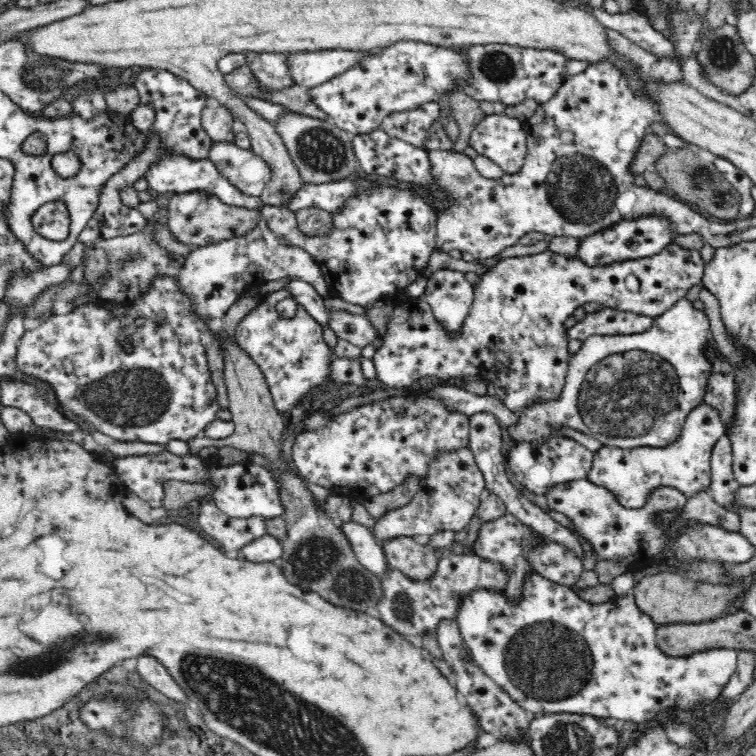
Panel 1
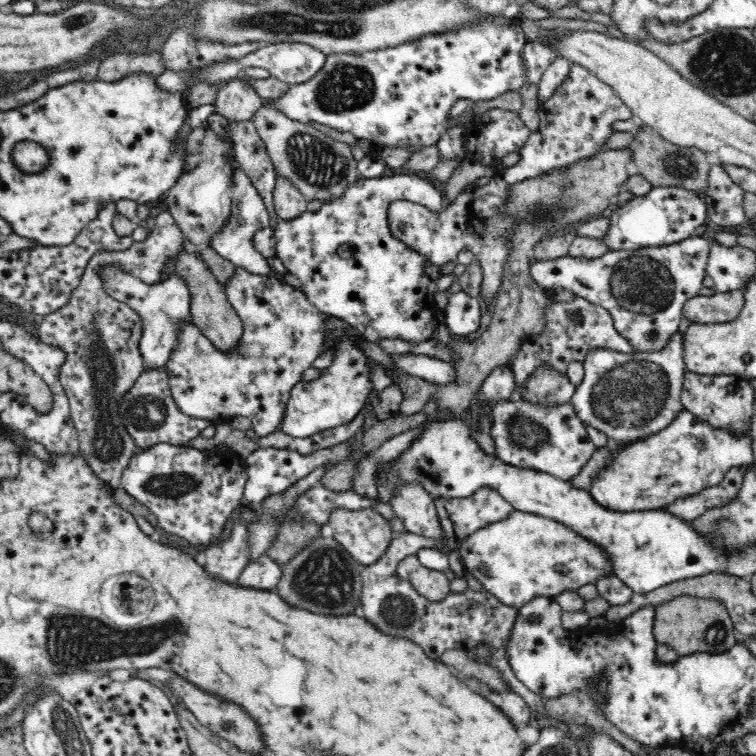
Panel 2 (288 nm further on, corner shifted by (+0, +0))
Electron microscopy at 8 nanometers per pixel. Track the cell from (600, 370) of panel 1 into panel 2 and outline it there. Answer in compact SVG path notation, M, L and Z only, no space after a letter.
M672 336L670 348L664 352L630 352L616 354L610 350L594 350L584 360L584 382L572 396L578 418L592 428L604 432L610 440L630 442L664 432L684 410L680 388L684 380L682 336Z

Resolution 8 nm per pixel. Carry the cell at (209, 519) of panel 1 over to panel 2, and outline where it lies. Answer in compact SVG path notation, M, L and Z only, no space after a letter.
M234 524L230 540L222 544L214 544L204 552L202 568L208 576L218 578L220 584L234 584L248 568L248 526Z

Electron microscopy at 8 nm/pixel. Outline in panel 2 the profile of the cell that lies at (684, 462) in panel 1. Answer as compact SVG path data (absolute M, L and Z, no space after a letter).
M682 410L676 416L676 420L672 420L672 424L664 428L664 432L648 436L646 440L638 440L620 454L614 454L616 456L614 464L610 468L604 468L604 472L600 472L598 480L594 480L590 488L590 496L596 500L596 504L612 512L642 512L642 510L664 508L666 504L680 500L680 496L694 496L704 488L712 488L720 484L720 480L724 480L730 468L752 464L754 462L752 440L754 436L748 430L736 436L728 428L716 428L708 420L702 420L700 416Z

